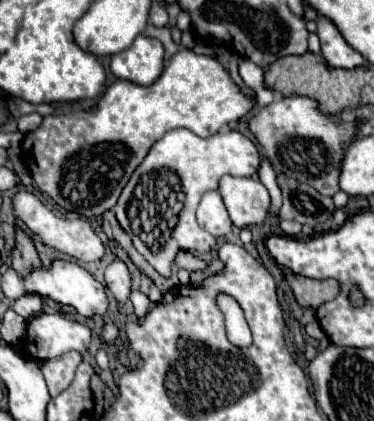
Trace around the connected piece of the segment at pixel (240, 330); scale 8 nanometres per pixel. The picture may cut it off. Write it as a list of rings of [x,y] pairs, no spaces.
[[[229,299],[229,341],[235,347],[251,345],[251,331],[243,319],[243,309],[235,303],[235,299]]]

